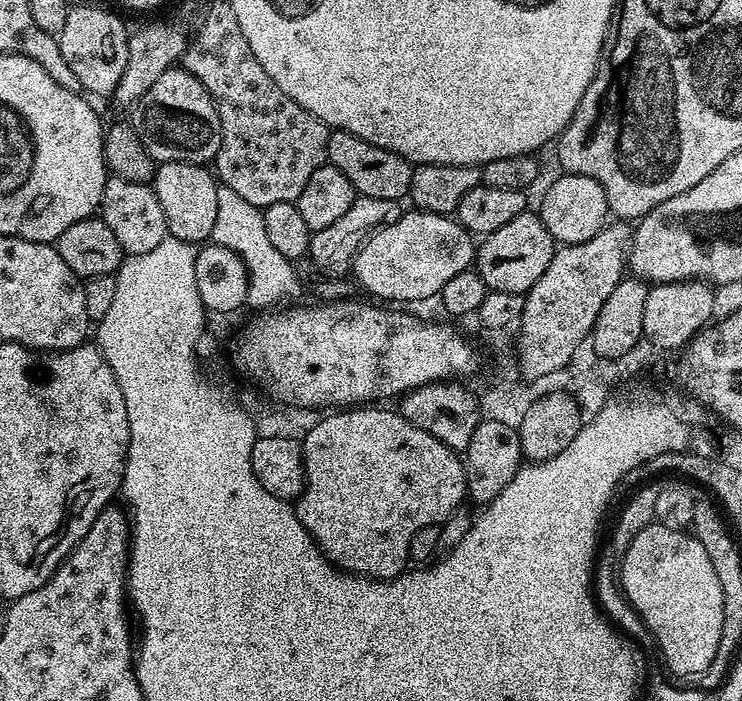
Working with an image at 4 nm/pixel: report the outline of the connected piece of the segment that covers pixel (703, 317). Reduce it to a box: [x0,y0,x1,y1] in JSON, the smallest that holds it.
[642,280,714,350]

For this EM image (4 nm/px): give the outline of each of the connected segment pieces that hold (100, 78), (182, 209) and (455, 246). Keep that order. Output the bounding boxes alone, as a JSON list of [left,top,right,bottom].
[[58,4,130,96],[150,162,221,246],[351,211,478,302]]

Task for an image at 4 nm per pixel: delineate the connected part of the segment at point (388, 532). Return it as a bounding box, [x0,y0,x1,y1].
[294,406,468,580]

